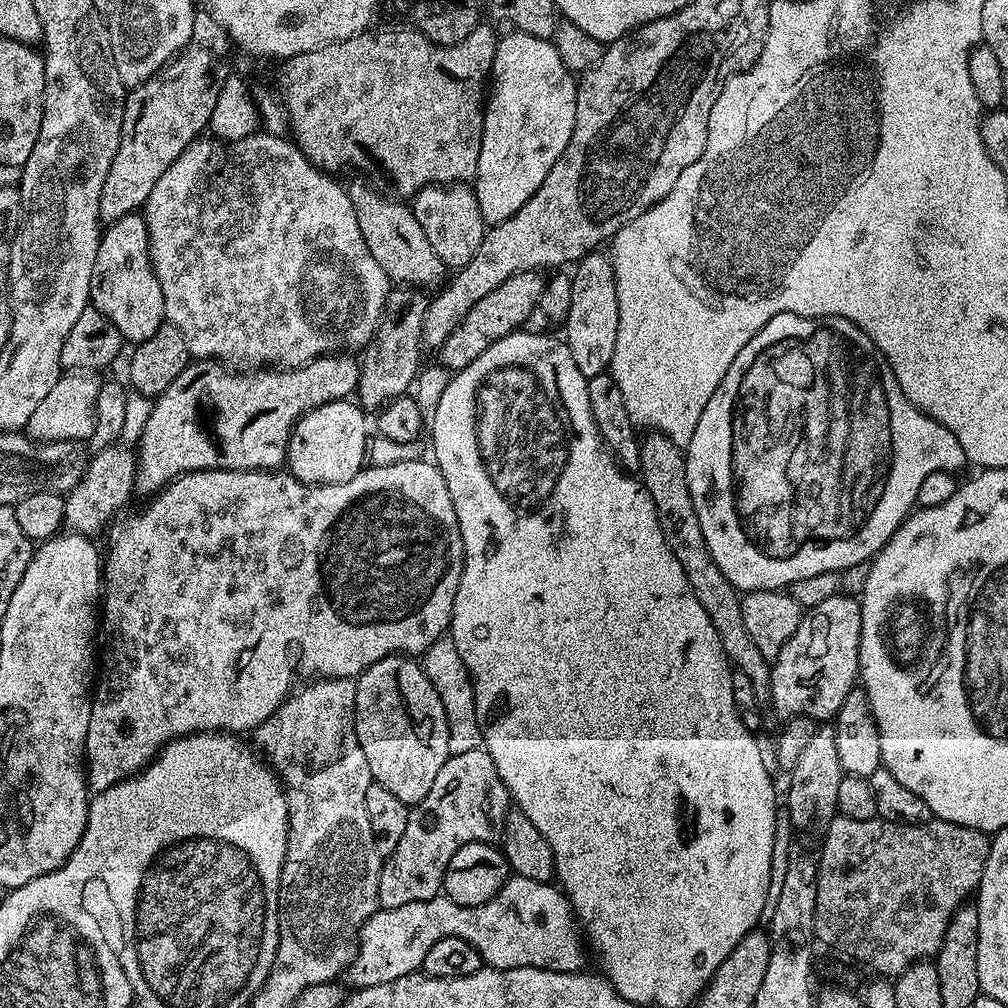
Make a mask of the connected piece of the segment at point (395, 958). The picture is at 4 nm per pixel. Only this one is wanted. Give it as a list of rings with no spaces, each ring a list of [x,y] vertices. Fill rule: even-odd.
[[[512,874],[509,875],[508,879],[504,881],[503,886],[500,887],[500,893],[494,898],[490,898],[490,902],[486,902],[482,906],[458,906],[458,902],[449,900],[447,896],[441,894],[434,897],[433,900],[410,902],[406,906],[398,906],[397,908],[380,908],[360,928],[356,956],[347,970],[346,980],[352,983],[351,987],[353,989],[358,989],[365,988],[366,986],[382,986],[382,982],[394,982],[394,978],[402,978],[411,972],[421,971],[424,966],[426,953],[430,951],[430,946],[434,946],[434,942],[438,942],[438,938],[462,938],[466,942],[470,942],[470,946],[474,946],[474,950],[478,950],[481,961],[490,968],[545,968],[551,972],[579,972],[585,967],[584,952],[586,953],[586,944],[582,939],[581,929],[578,927],[576,913],[573,912],[567,896],[564,895],[563,891],[555,883],[534,882],[534,878],[522,878]]]

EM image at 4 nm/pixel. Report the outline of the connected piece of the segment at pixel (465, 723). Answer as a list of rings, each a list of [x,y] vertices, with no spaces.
[[[451,635],[439,636],[422,654],[422,663],[426,678],[430,678],[434,690],[438,690],[438,698],[442,698],[442,710],[446,710],[448,755],[466,754],[466,750],[481,747],[484,735],[478,722],[480,713],[474,706],[472,675],[468,673],[466,662],[462,662],[462,654],[458,654],[458,646],[454,646]]]

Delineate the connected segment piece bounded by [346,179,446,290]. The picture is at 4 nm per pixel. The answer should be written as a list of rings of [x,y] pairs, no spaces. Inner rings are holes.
[[[360,180],[347,185],[346,191],[354,206],[354,218],[358,218],[358,230],[362,230],[362,238],[366,238],[370,254],[374,254],[374,262],[378,262],[378,266],[382,266],[382,270],[388,275],[389,281],[397,285],[421,290],[439,289],[446,280],[446,265],[442,258],[438,258],[438,254],[434,254],[430,241],[426,239],[426,233],[422,231],[422,226],[418,226],[418,218],[414,218],[411,207],[407,203],[389,198],[371,183]]]

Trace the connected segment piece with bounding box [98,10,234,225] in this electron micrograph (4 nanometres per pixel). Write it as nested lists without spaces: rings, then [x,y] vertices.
[[[207,10],[197,11],[192,37],[187,46],[163,68],[156,71],[149,80],[125,95],[118,154],[114,154],[114,162],[106,174],[106,182],[102,182],[102,198],[98,200],[100,219],[105,225],[113,224],[123,216],[139,213],[150,198],[150,190],[154,190],[158,178],[166,174],[168,167],[184,153],[186,146],[190,146],[198,139],[203,133],[200,131],[208,128],[210,114],[214,114],[214,106],[218,103],[218,93],[230,74],[228,55],[231,52],[234,52],[234,45],[224,27]]]

